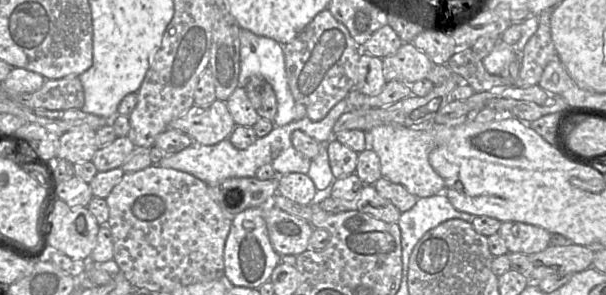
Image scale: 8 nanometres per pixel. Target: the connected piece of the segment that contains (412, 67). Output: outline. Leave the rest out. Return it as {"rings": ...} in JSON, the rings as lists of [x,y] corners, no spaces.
{"rings":[[[405,42],[398,51],[381,58],[386,81],[399,81],[413,84],[427,78],[433,63],[429,57],[417,49],[412,42]]]}

